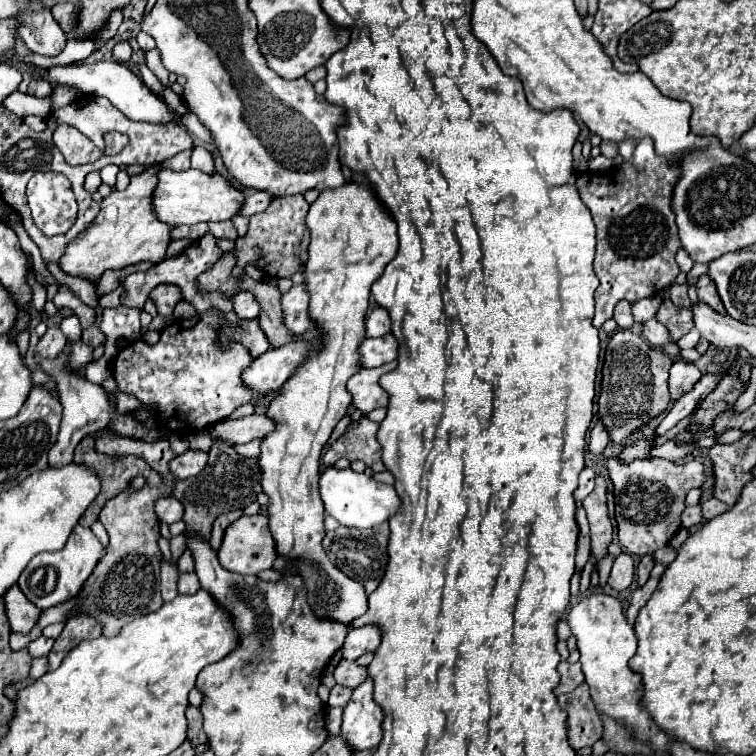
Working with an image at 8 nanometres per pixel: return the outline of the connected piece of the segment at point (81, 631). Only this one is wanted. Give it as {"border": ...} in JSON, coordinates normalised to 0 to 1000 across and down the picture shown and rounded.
{"border":[[[114,812],[93,817],[87,823],[82,839],[74,844],[69,862],[63,865],[63,886],[77,884],[93,857],[103,854],[108,847],[122,847],[122,844],[130,844],[130,841],[135,841],[135,833],[132,833],[132,825],[124,817],[119,817]]]}

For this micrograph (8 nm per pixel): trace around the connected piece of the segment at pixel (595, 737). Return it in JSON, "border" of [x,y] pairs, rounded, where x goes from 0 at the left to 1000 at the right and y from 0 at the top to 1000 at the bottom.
{"border":[[[775,902],[762,913],[738,921],[738,931],[751,944],[751,979],[759,992],[786,987],[796,974],[796,952],[780,923],[780,907]]]}

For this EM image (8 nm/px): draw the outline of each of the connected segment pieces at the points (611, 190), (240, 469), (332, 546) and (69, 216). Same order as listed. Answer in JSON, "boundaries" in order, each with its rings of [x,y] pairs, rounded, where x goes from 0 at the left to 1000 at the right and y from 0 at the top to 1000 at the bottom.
{"boundaries":[[[[860,183],[847,185],[836,212],[825,214],[810,230],[765,230],[762,249],[770,267],[778,272],[788,296],[788,341],[786,357],[794,370],[788,384],[786,431],[794,434],[810,421],[812,405],[820,397],[841,399],[860,394],[873,384],[889,378],[899,354],[892,344],[899,328],[892,280],[886,275],[886,254],[897,235],[897,220],[865,206]]],[[[286,579],[278,598],[275,598],[275,614],[262,627],[246,635],[234,634],[228,646],[228,656],[233,656],[246,677],[243,690],[249,701],[259,701],[267,712],[278,712],[280,690],[288,680],[304,677],[310,672],[325,672],[331,664],[339,664],[339,656],[347,651],[347,643],[341,638],[341,603],[339,606],[320,606],[312,598],[312,590],[304,585],[294,585],[294,579]]],[[[505,693],[500,698],[489,698],[489,701],[450,696],[442,704],[431,704],[429,728],[437,735],[437,741],[442,743],[442,749],[447,749],[460,765],[479,770],[484,786],[492,786],[500,778],[503,767],[508,765],[508,757],[513,749],[513,730],[511,730],[513,712],[516,712],[513,693]]],[[[50,228],[37,241],[37,272],[45,296],[61,312],[87,310],[98,299],[103,270],[93,251],[93,238],[79,228]]]]}

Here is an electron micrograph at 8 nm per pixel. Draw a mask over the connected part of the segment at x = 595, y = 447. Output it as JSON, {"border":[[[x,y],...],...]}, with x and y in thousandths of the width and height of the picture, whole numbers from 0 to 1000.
{"border":[[[788,558],[788,563],[780,571],[780,585],[778,585],[780,598],[783,601],[796,601],[799,593],[804,590],[804,585],[807,585],[807,579],[804,579],[804,571],[802,571],[799,561],[796,558]]]}

